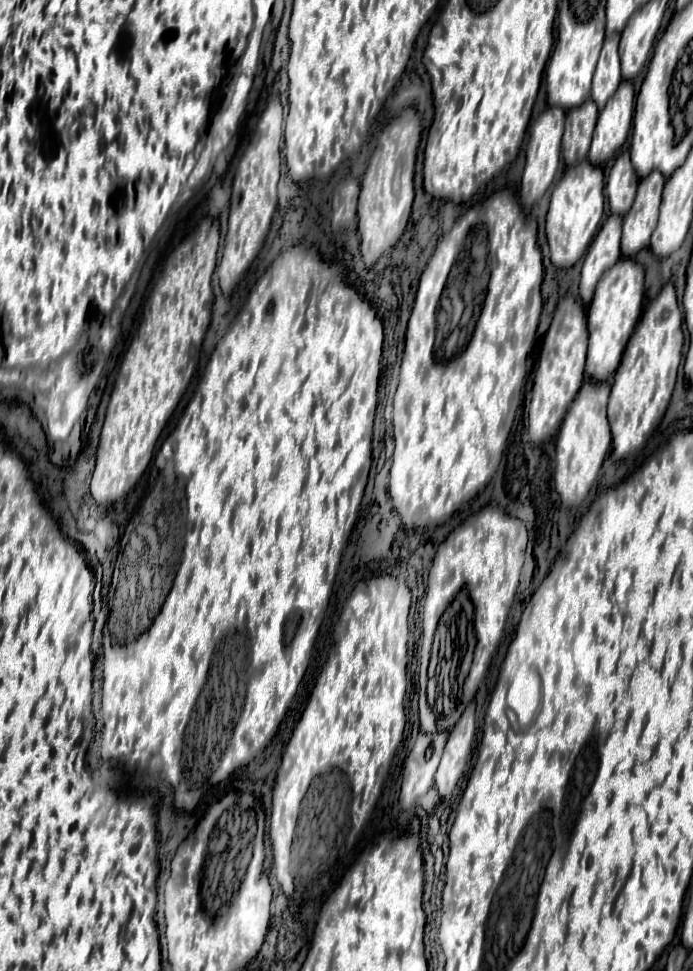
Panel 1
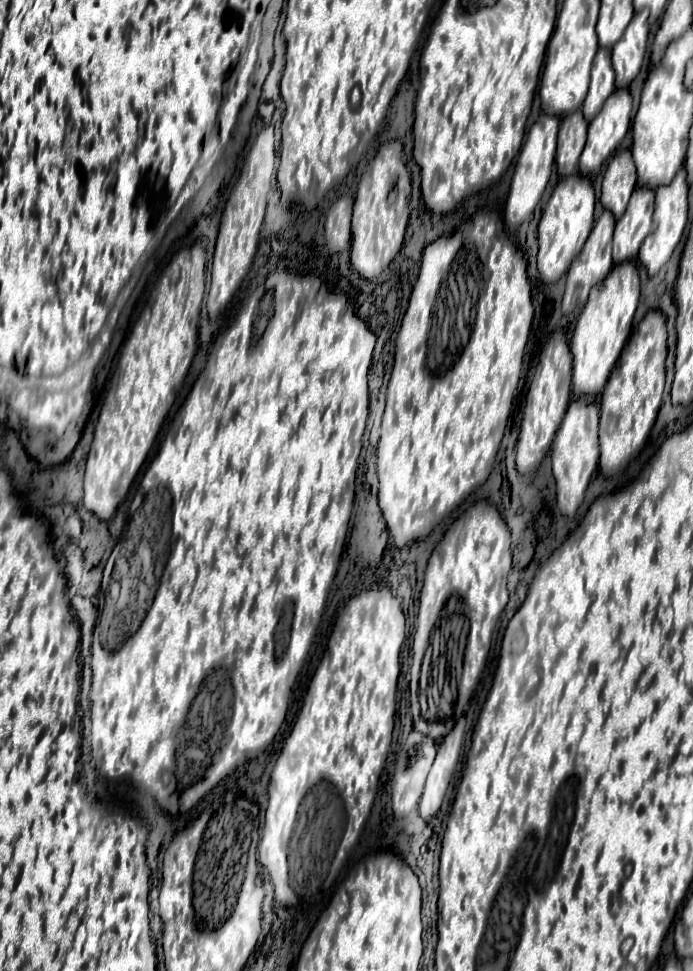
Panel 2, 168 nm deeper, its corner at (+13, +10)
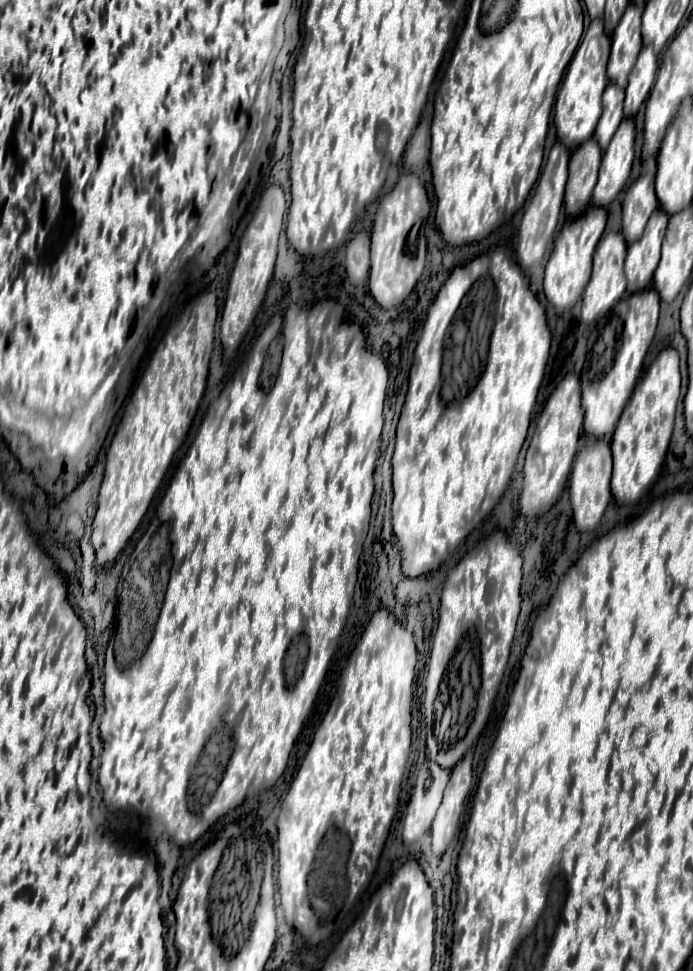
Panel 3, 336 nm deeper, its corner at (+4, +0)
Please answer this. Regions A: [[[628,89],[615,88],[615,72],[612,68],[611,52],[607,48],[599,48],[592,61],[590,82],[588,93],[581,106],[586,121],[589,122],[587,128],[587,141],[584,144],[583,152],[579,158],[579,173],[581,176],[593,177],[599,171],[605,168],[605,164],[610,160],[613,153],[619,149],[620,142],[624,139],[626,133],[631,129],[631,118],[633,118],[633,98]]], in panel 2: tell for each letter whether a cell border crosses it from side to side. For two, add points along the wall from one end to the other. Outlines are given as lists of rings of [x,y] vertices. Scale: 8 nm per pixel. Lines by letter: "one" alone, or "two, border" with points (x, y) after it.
A: two, border (615, 88), (602, 105), (589, 122)

